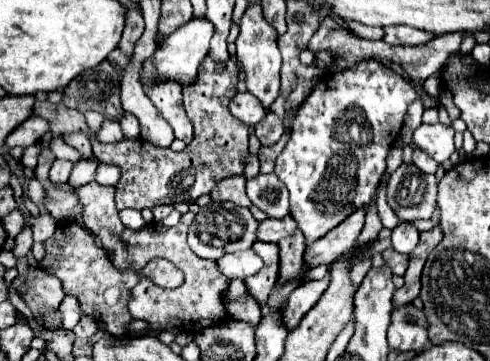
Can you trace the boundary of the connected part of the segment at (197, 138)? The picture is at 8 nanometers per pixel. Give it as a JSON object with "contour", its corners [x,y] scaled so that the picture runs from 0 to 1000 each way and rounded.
{"contour":[[[420,161],[412,172],[400,227],[380,238],[376,266],[371,266],[376,305],[380,305],[384,327],[392,332],[392,343],[396,343],[396,382],[371,421],[355,421],[347,410],[314,404],[314,399],[306,399],[306,393],[298,393],[290,382],[273,382],[273,388],[253,382],[253,388],[245,388],[237,399],[212,399],[212,393],[196,388],[196,366],[188,366],[180,355],[180,343],[171,332],[171,316],[163,316],[155,305],[143,305],[143,299],[131,299],[131,288],[73,283],[69,288],[69,316],[86,321],[86,327],[94,327],[102,338],[106,377],[131,377],[135,366],[171,366],[184,382],[184,399],[192,410],[192,432],[200,438],[200,449],[229,454],[229,460],[245,465],[249,488],[245,488],[241,521],[237,521],[237,576],[241,582],[249,582],[249,576],[290,582],[290,576],[314,576],[322,565],[363,565],[363,560],[392,565],[412,537],[429,537],[433,521],[441,521],[441,510],[449,499],[457,499],[465,488],[498,482],[498,449],[494,443],[506,432],[506,349],[498,349],[490,332],[482,332],[465,305],[465,283],[486,255],[482,233],[486,233],[486,188],[482,188],[482,177],[473,166],[441,177],[429,161]]]}

